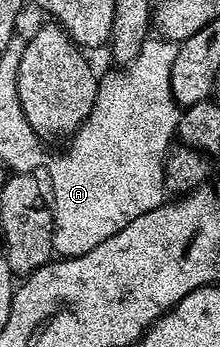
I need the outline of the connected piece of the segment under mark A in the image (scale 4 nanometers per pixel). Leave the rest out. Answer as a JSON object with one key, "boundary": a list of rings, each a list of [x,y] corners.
{"boundary":[[[148,38],[141,46],[140,52],[118,72],[114,73],[108,80],[108,96],[104,94],[97,95],[94,106],[90,110],[90,114],[86,118],[86,122],[82,122],[82,126],[77,128],[76,133],[67,141],[66,147],[68,152],[61,154],[57,160],[49,159],[46,165],[46,173],[48,172],[48,180],[52,183],[52,192],[50,188],[50,207],[52,209],[52,246],[55,255],[60,258],[70,256],[81,256],[90,250],[94,250],[94,246],[98,246],[102,242],[106,242],[106,238],[114,238],[114,234],[118,234],[118,230],[122,230],[126,226],[130,226],[130,222],[134,222],[134,218],[142,218],[142,214],[146,214],[150,210],[154,210],[159,204],[165,203],[166,191],[164,187],[164,162],[168,156],[169,148],[172,144],[173,136],[176,133],[176,127],[179,125],[182,109],[177,104],[176,99],[172,96],[170,90],[170,66],[174,66],[174,57],[178,55],[178,44],[174,40],[166,40],[163,38]]]}

